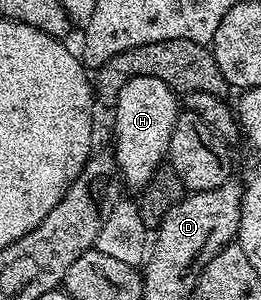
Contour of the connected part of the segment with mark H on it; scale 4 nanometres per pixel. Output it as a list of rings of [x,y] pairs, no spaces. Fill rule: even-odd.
[[[132,78],[124,82],[118,101],[112,105],[114,112],[114,161],[118,164],[120,180],[134,190],[142,189],[152,174],[167,159],[172,130],[180,111],[180,100],[173,88],[160,78]]]

